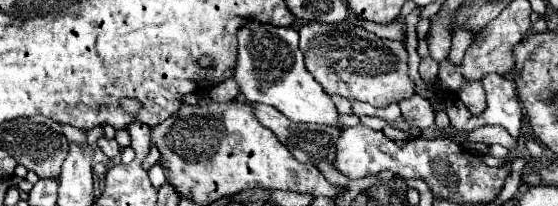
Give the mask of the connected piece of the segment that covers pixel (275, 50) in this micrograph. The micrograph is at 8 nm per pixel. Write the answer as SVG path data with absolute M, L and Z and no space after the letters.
M252 19L238 29L236 39L238 59L234 67L234 81L248 101L272 105L296 123L308 121L336 125L336 107L328 93L324 93L320 83L304 67L304 59L298 49L298 31L294 27L274 27Z

